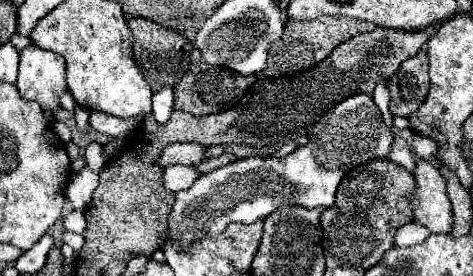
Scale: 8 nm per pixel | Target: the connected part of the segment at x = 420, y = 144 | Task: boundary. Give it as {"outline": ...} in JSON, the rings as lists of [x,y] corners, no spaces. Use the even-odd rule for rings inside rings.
{"outline":[[[416,134],[416,138],[413,140],[413,147],[420,148],[421,158],[430,158],[437,152],[438,146],[429,137]]]}

